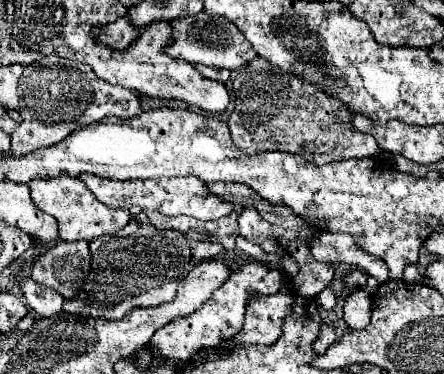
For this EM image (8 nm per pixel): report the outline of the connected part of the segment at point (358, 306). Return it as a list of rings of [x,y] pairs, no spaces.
[[[355,290],[347,296],[343,306],[343,320],[351,330],[363,330],[371,322],[373,298],[363,290]]]

